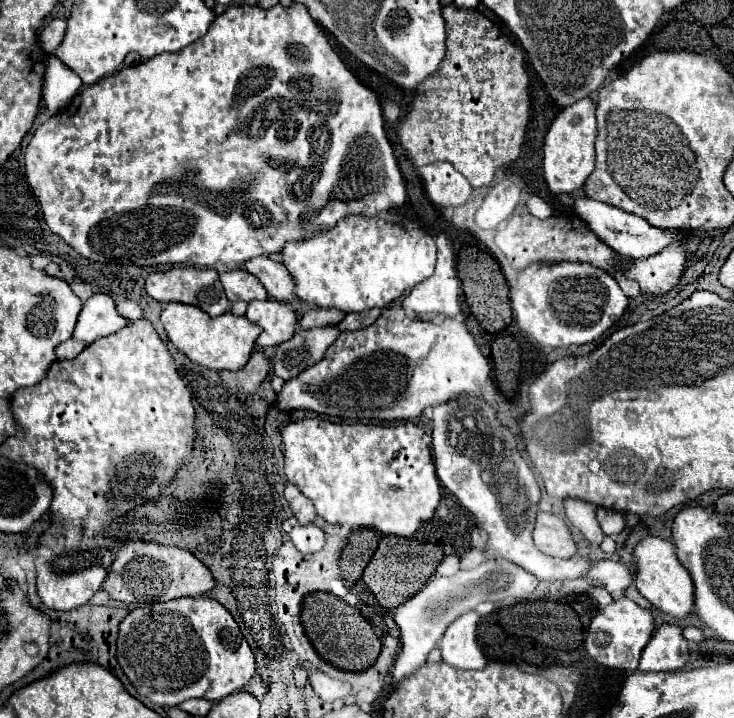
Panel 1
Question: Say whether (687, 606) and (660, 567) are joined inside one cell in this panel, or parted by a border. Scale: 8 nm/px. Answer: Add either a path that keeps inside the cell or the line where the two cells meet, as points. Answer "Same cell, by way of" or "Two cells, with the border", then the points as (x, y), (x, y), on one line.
Same cell, by way of (672, 586)

